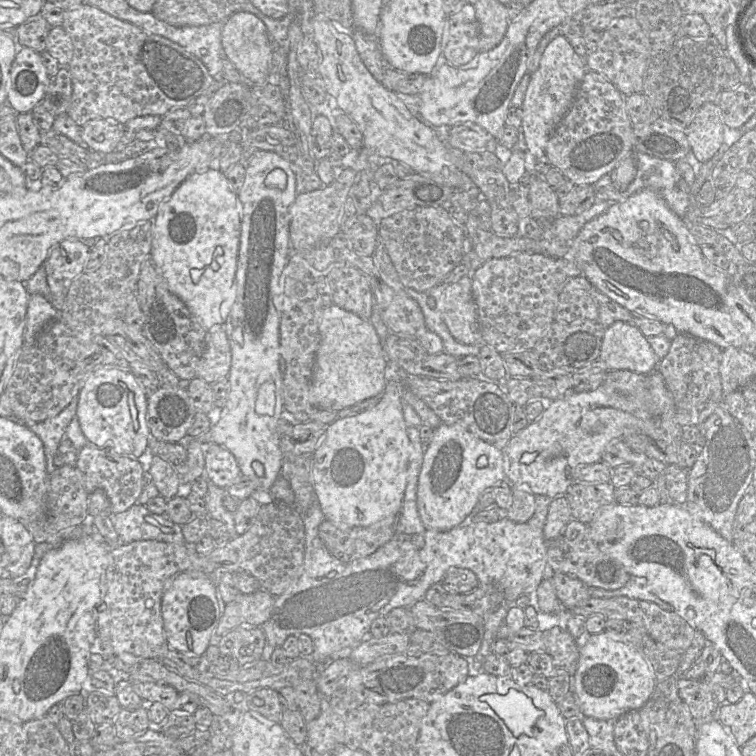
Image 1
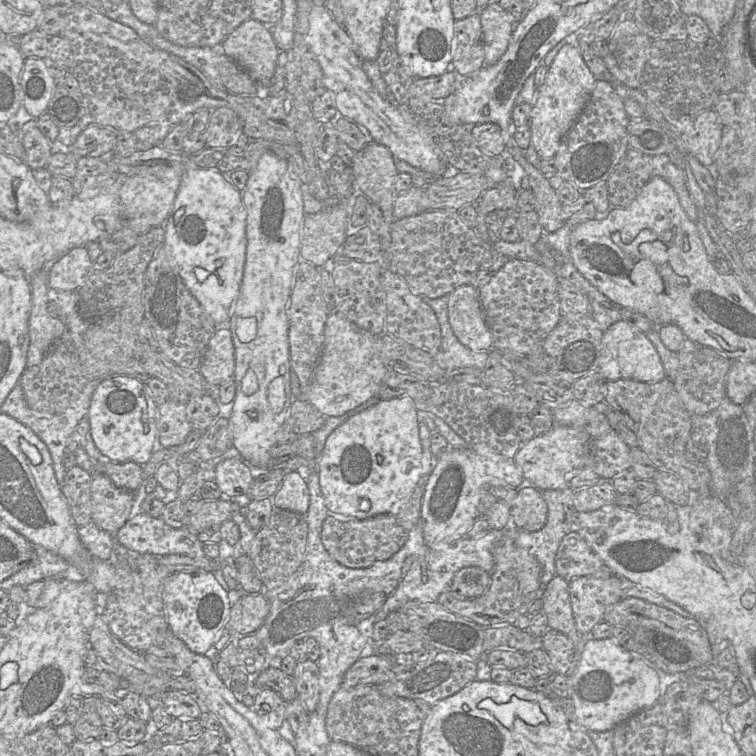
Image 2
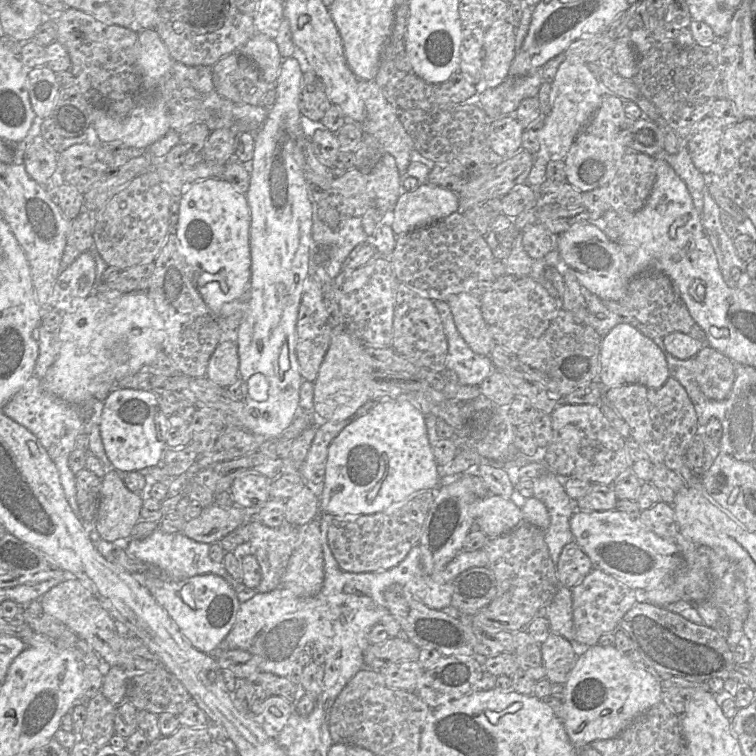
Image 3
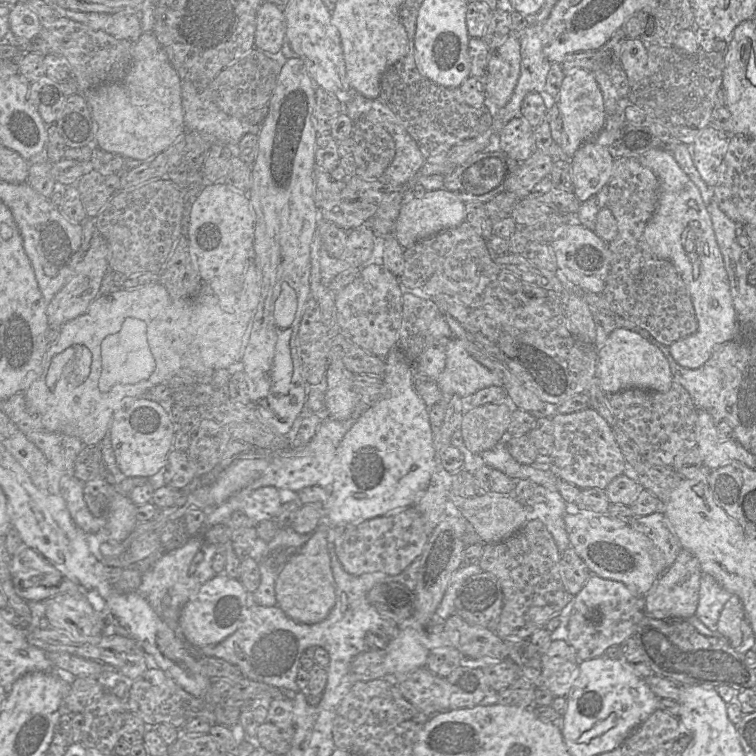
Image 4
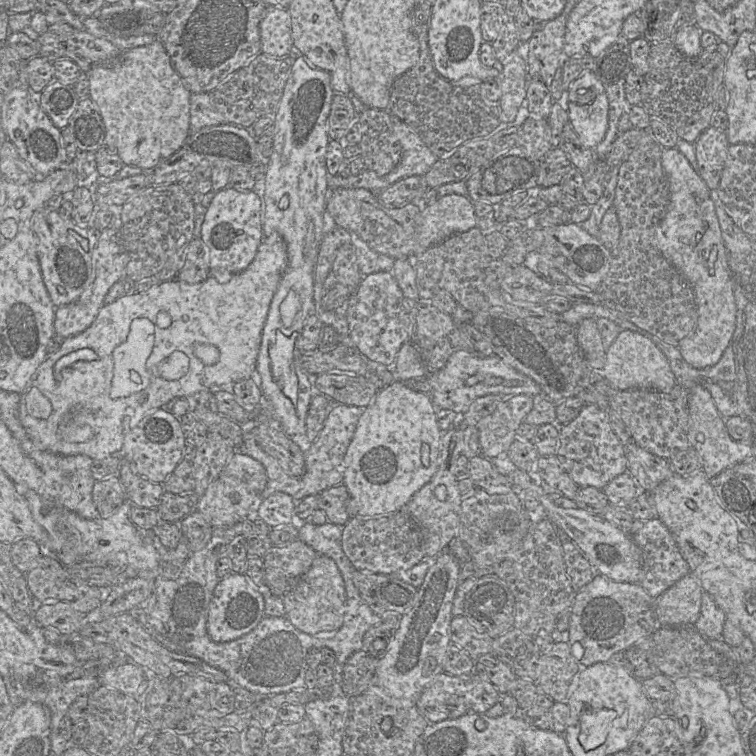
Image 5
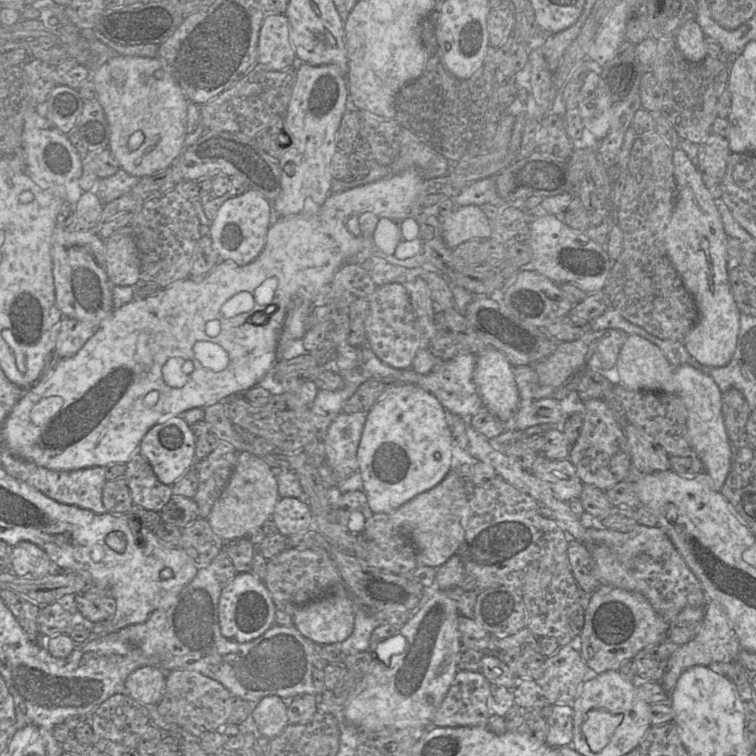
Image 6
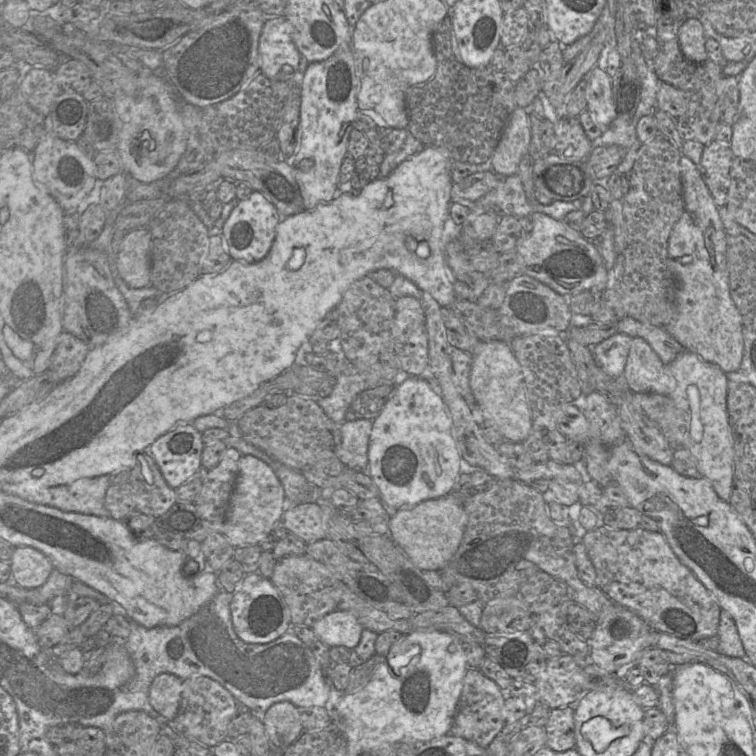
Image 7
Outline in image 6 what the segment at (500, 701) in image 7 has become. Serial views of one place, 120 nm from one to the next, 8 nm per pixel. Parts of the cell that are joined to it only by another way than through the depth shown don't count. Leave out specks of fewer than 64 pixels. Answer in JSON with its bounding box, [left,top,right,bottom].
[432,670,491,727]

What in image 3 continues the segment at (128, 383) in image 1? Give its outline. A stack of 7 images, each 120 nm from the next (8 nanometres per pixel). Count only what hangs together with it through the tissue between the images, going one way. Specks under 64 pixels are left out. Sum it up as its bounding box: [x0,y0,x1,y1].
[99,388,168,473]

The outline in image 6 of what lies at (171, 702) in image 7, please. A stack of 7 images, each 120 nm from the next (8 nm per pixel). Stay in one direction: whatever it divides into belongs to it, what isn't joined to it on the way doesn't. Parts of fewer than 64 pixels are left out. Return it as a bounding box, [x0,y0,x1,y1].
[125,666,167,705]

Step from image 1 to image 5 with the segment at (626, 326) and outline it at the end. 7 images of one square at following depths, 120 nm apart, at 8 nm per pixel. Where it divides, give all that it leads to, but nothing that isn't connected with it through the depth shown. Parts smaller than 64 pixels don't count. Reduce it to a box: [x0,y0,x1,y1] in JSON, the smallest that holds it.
[601,330,676,393]

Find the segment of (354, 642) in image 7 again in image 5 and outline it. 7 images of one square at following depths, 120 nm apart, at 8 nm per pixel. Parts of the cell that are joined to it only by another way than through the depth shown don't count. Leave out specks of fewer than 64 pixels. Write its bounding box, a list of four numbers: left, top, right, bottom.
[282,554,346,634]

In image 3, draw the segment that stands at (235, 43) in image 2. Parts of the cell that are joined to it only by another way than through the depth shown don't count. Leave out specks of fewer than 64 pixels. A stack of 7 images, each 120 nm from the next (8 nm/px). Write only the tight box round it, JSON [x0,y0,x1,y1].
[239,32,283,84]

